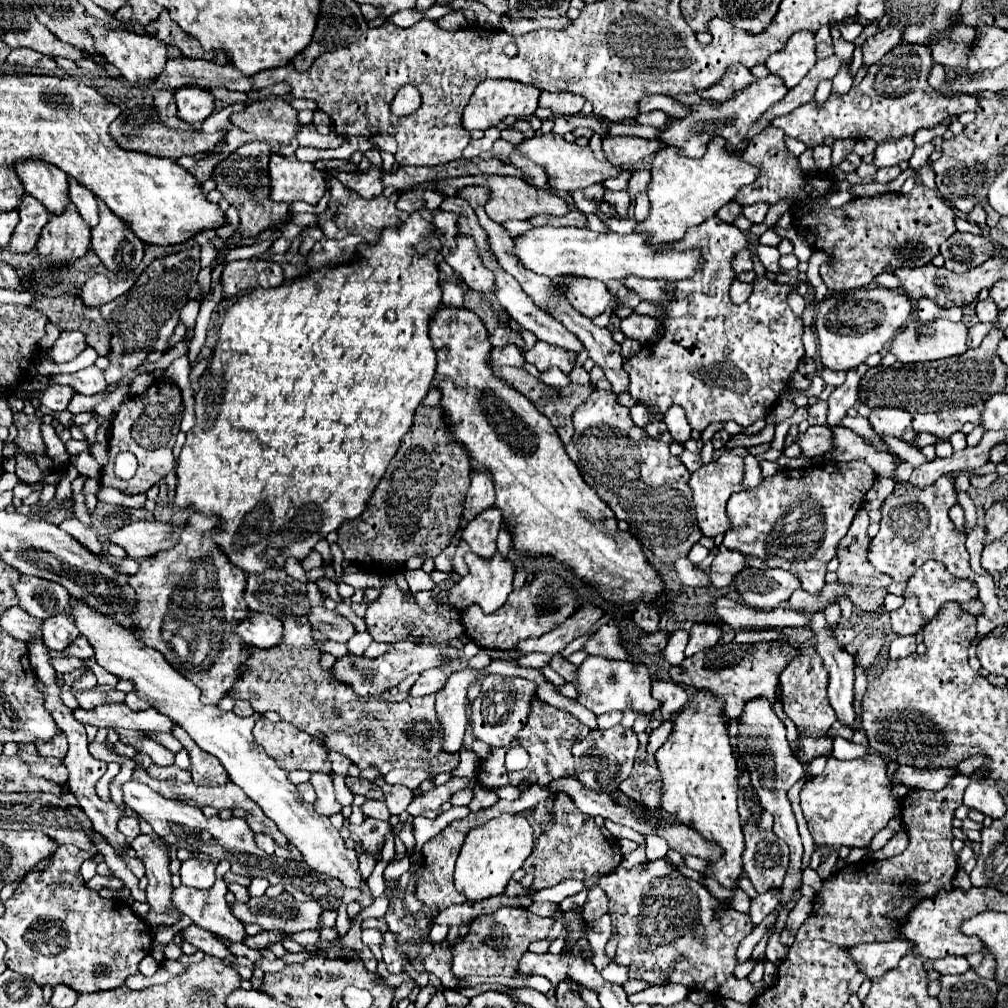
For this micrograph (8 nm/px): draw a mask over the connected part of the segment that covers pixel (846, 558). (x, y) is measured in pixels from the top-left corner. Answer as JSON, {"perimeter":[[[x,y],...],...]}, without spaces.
{"perimeter":[[[862,508],[858,510],[848,534],[842,538],[838,546],[838,560],[840,568],[836,570],[838,582],[844,586],[870,586],[870,588],[886,588],[892,584],[892,578],[888,574],[878,572],[868,562],[868,536],[870,518],[868,512]]]}

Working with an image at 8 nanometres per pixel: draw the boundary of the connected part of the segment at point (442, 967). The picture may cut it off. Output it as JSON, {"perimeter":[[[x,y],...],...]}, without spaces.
{"perimeter":[[[446,940],[440,944],[434,944],[434,952],[422,960],[422,966],[426,968],[426,972],[438,976],[442,980],[444,988],[456,988],[458,978],[452,974],[450,964],[452,964],[452,954],[450,954]]]}

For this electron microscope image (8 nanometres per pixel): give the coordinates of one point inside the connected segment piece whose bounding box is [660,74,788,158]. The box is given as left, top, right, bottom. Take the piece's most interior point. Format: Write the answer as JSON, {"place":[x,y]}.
{"place":[732,120]}

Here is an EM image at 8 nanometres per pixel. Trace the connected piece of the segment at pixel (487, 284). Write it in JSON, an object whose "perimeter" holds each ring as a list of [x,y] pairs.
{"perimeter":[[[458,236],[456,250],[444,252],[444,260],[462,276],[462,280],[476,292],[494,290],[494,274],[482,266],[482,260],[476,254],[476,246],[472,238]]]}

